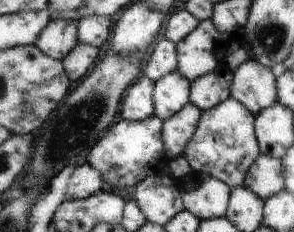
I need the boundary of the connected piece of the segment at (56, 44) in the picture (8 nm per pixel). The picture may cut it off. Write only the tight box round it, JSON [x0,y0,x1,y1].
[37,17,81,61]

